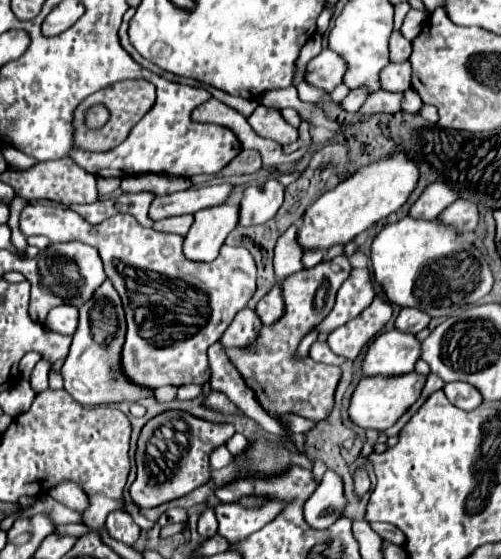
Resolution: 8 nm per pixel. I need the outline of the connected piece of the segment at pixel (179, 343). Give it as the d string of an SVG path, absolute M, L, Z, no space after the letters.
M27 204L21 212L19 226L25 236L41 234L41 236L47 236L51 242L81 240L99 252L105 264L105 274L113 282L117 292L121 294L125 316L127 316L125 344L121 350L121 370L131 384L157 390L169 384L171 386L183 386L183 384L203 386L205 382L209 382L207 348L221 338L237 312L247 306L247 302L251 300L255 292L257 270L253 266L253 256L249 254L249 250L223 246L219 258L213 264L185 262L185 256L181 250L183 236L163 234L143 226L131 226L129 214L117 214L117 216L111 216L109 220L103 220L97 226L91 226L77 212L69 208L45 206L45 204Z

